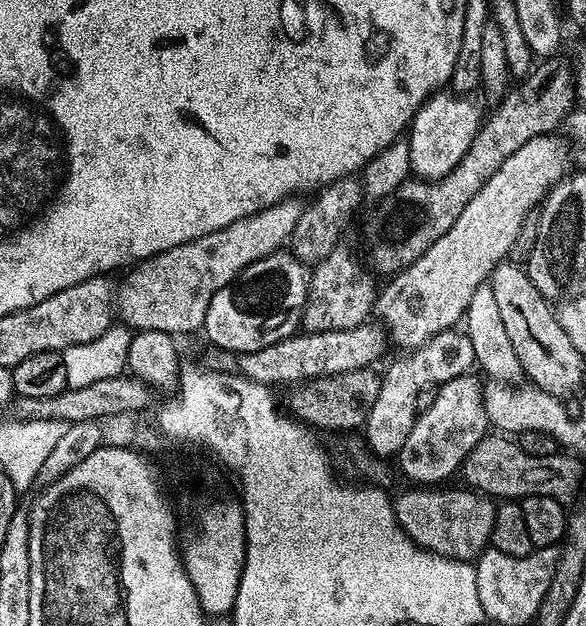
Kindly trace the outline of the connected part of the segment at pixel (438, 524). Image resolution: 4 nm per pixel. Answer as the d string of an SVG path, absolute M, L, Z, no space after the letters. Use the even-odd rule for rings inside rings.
M408 489L395 496L396 521L424 551L433 551L447 559L472 561L489 546L497 504L489 496L472 489Z

